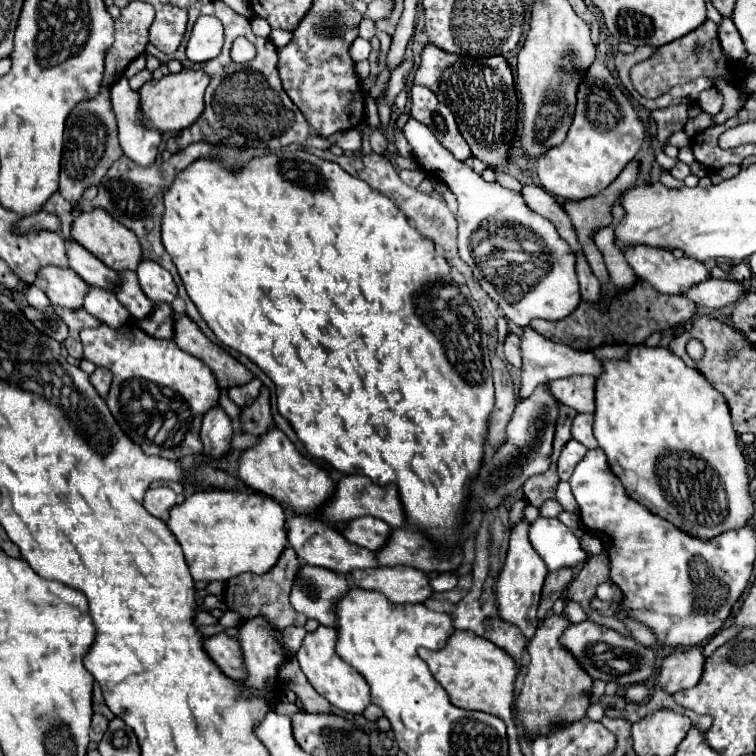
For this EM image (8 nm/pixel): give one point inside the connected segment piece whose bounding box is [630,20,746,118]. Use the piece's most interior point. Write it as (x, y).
(699, 54)

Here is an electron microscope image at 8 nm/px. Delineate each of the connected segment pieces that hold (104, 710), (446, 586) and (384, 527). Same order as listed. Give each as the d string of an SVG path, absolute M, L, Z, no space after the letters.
M98 684L94 686L94 712L104 714L108 720L114 718L114 714L110 712L110 708L106 706L106 702L104 702L104 698L102 698L102 692L100 692L100 686L98 686Z
M440 574L440 576L432 578L432 588L436 592L452 590L452 588L456 588L456 584L458 584L458 576L456 574Z
M364 516L364 518L356 518L356 520L348 522L346 530L342 534L352 544L358 544L358 546L378 552L390 540L392 528L388 524L384 524L384 520Z

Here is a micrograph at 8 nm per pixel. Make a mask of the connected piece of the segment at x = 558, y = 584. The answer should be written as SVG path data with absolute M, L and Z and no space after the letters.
M562 568L558 572L548 572L548 576L544 580L544 588L542 588L540 618L544 618L546 612L550 612L552 604L560 598L560 594L564 592L564 588L570 584L572 578L574 578L574 570L572 568Z

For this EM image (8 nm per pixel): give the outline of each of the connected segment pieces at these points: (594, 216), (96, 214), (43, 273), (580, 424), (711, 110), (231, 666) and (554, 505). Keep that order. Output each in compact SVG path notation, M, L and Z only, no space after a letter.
M632 160L632 162L622 170L622 174L620 174L620 176L618 176L618 178L616 178L606 190L602 190L598 196L592 196L592 198L588 198L588 200L578 200L578 202L568 200L568 202L562 204L564 212L566 212L566 214L570 216L570 220L572 220L572 226L574 226L574 230L576 230L576 236L578 236L578 242L580 242L580 246L582 246L582 250L584 250L586 260L588 260L588 264L590 264L594 276L596 276L602 284L608 282L608 270L606 270L606 266L604 266L602 254L600 254L600 250L596 248L592 236L594 236L598 230L610 226L610 222L612 222L612 204L614 204L614 202L616 202L616 200L618 200L628 188L634 186L636 176L638 176L638 162Z
M94 208L90 212L82 212L74 222L72 222L72 238L84 246L90 254L94 254L100 262L104 262L108 268L122 272L122 270L136 270L140 260L142 260L142 246L136 240L134 232L128 232L122 224L116 224L108 212L102 208Z
M42 268L34 286L50 298L52 306L68 310L80 310L84 306L84 296L90 290L90 286L70 268Z
M578 414L572 424L572 438L584 444L586 448L598 448L598 442L592 434L592 422L594 422L592 414Z
M710 88L710 90L704 90L700 96L698 96L698 104L700 108L710 114L710 116L716 116L720 110L722 110L722 96L716 88Z
M222 632L218 636L206 638L204 648L226 676L230 676L232 680L244 680L248 672L244 668L244 656L236 636L228 636L226 632Z
M548 500L540 508L540 516L546 516L546 518L556 518L560 512L562 512L562 506L558 500Z

